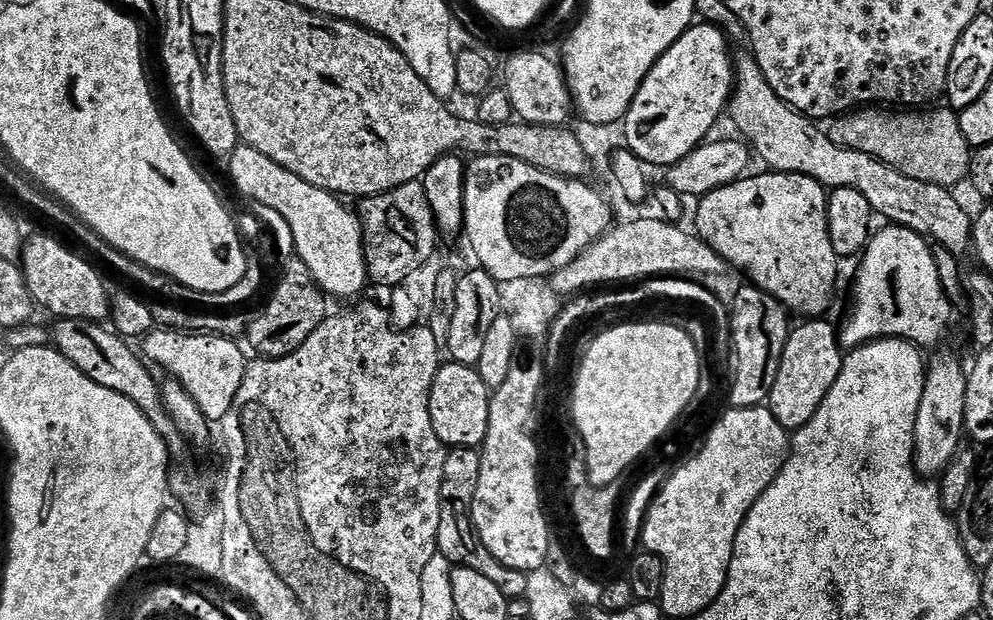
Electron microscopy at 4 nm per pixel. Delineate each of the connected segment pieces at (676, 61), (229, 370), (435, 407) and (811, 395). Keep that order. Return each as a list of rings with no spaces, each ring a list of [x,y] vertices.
[[[693,23],[692,27],[686,29],[682,38],[678,38],[678,42],[674,42],[674,46],[670,46],[670,50],[662,54],[662,58],[658,58],[650,74],[654,74],[652,80],[658,82],[672,80],[672,88],[676,88],[676,92],[680,88],[680,94],[684,96],[692,92],[692,98],[696,98],[698,102],[694,104],[694,110],[698,108],[698,126],[702,130],[706,128],[706,134],[711,137],[720,115],[725,115],[728,102],[732,98],[734,56],[728,53],[728,40],[722,29],[715,28],[712,24],[700,23]]]
[[[156,326],[143,338],[142,345],[143,355],[157,369],[165,368],[167,375],[185,388],[207,421],[221,421],[230,408],[236,406],[236,395],[244,381],[246,367],[245,349],[240,349],[237,341],[228,340],[225,336],[197,334],[192,330],[176,332],[173,328]]]
[[[445,363],[436,371],[430,390],[430,422],[434,422],[434,434],[438,434],[440,441],[449,449],[479,449],[490,426],[492,399],[490,389],[473,365]]]
[[[808,318],[803,321],[805,324],[797,328],[795,325],[789,331],[782,362],[778,366],[778,378],[774,378],[772,392],[766,401],[774,418],[778,418],[786,429],[795,430],[809,424],[844,365],[837,325],[826,321],[824,318]]]

